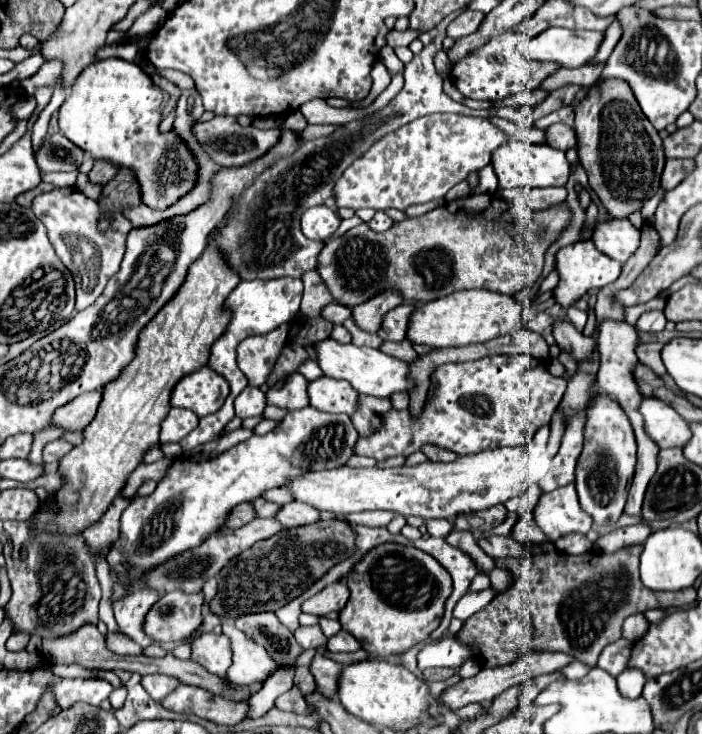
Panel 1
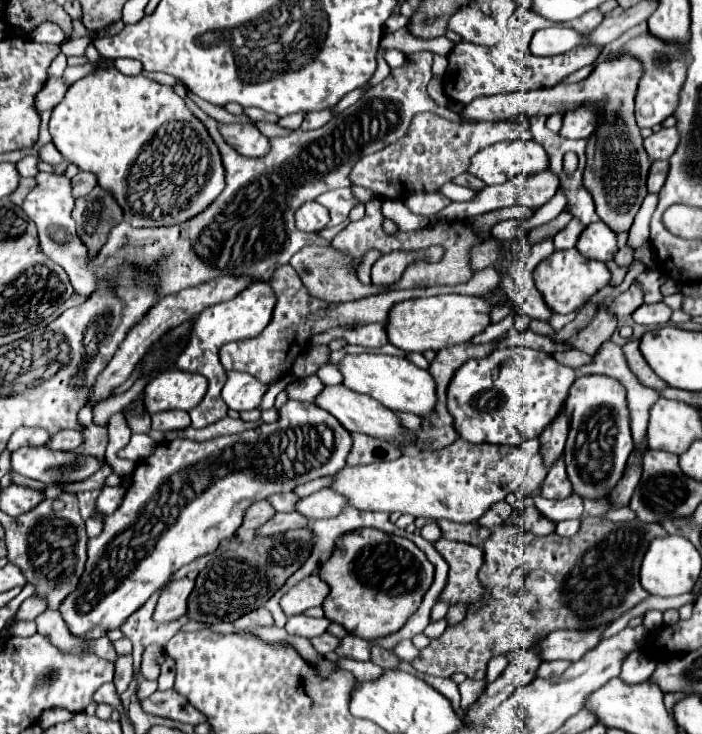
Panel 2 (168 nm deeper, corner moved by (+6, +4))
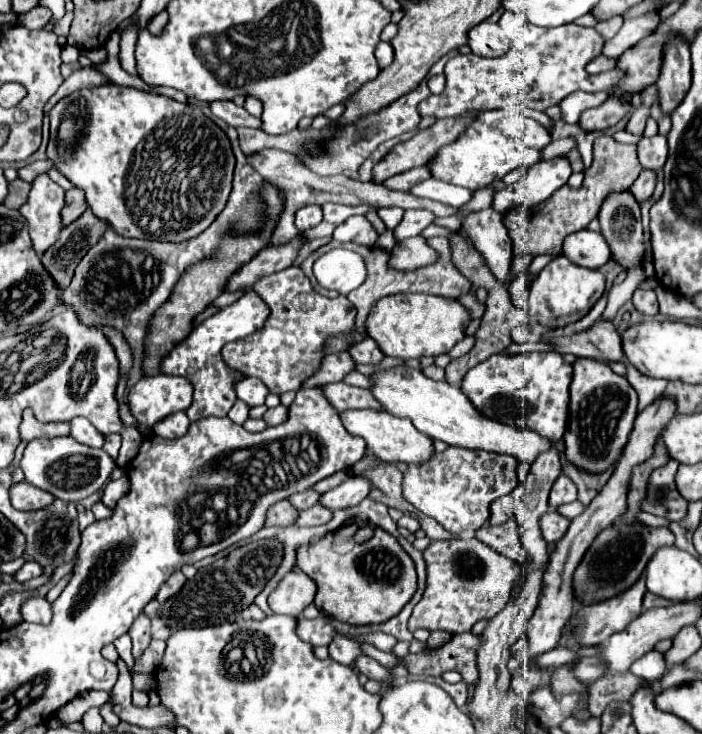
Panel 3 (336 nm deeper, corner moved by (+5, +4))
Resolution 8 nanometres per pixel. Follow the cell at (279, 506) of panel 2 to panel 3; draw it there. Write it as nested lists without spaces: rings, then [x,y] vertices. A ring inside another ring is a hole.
[[[307,489],[307,491],[303,491],[303,493],[297,493],[297,495],[293,495],[293,497],[289,497],[289,501],[301,511],[301,509],[309,509],[311,505],[315,505],[317,501],[319,501],[319,493],[315,491],[315,489]]]

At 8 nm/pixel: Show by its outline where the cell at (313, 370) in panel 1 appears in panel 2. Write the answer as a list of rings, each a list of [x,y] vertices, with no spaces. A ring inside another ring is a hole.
[[[332,363],[322,365],[316,375],[320,377],[320,381],[322,381],[324,385],[338,385],[338,383],[342,383],[342,375],[340,375],[338,367],[332,365]]]

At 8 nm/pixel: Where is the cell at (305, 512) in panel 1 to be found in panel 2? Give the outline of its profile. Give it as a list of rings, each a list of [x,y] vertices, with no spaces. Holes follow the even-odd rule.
[[[322,489],[314,495],[308,495],[308,497],[300,499],[294,509],[298,513],[302,513],[304,517],[308,517],[310,521],[314,521],[314,519],[336,517],[344,509],[344,505],[346,505],[346,499],[342,495]]]

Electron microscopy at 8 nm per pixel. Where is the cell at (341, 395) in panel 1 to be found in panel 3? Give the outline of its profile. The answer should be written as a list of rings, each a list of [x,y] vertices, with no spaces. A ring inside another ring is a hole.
[[[369,409],[345,411],[345,413],[341,413],[341,421],[349,433],[363,437],[367,443],[367,449],[373,451],[383,461],[401,461],[405,465],[421,465],[423,461],[429,461],[435,453],[433,441],[427,435],[419,433],[411,425],[411,421],[399,419],[387,411],[369,411]]]

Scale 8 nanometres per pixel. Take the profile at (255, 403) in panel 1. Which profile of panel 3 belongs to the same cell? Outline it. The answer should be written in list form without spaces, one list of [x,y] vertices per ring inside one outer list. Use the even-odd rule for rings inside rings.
[[[245,377],[243,381],[239,381],[235,385],[235,391],[237,391],[237,397],[241,401],[245,401],[249,407],[263,405],[265,397],[269,393],[269,389],[259,379],[255,379],[255,377]]]

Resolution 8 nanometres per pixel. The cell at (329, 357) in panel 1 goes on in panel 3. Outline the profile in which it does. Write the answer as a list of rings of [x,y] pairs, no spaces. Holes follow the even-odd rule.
[[[395,367],[381,371],[371,377],[373,387],[371,393],[383,405],[383,409],[395,417],[409,419],[421,433],[431,439],[445,441],[447,445],[463,447],[463,449],[483,449],[489,453],[513,455],[517,461],[525,461],[533,465],[535,457],[551,447],[551,441],[539,437],[539,433],[531,429],[513,429],[511,425],[503,425],[499,421],[491,421],[483,417],[469,401],[469,397],[449,383],[427,379],[421,371],[411,367]]]

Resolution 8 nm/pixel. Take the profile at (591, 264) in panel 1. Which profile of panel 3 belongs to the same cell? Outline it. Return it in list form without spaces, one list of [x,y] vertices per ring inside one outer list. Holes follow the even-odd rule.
[[[559,255],[549,265],[545,265],[543,271],[531,283],[527,299],[527,317],[533,323],[545,327],[565,327],[567,323],[575,323],[581,317],[585,317],[591,311],[591,307],[601,299],[603,291],[605,277],[599,271],[571,265],[571,261],[565,255]]]

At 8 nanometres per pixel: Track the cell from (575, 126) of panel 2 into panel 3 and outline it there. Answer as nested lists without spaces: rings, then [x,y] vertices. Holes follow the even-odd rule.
[[[611,95],[603,105],[595,107],[595,109],[587,109],[581,115],[579,125],[585,131],[603,131],[607,127],[615,127],[621,119],[625,119],[631,113],[631,101],[629,99],[621,99],[617,95]]]

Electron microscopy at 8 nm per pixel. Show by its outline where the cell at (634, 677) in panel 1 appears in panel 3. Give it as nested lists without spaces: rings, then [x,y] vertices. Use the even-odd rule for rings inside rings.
[[[649,651],[647,655],[639,657],[633,665],[631,665],[631,671],[647,681],[657,681],[665,675],[667,671],[667,665],[665,665],[665,657],[663,653],[659,651]]]

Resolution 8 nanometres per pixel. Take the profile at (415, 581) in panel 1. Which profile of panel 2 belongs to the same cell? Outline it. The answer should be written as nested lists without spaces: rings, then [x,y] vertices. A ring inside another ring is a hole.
[[[358,529],[340,537],[332,557],[320,565],[320,579],[330,585],[330,595],[322,605],[326,619],[340,623],[350,635],[374,641],[406,625],[434,581],[434,565],[406,537]]]

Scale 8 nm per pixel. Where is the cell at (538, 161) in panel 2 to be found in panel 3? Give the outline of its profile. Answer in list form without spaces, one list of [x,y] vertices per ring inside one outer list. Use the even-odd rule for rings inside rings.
[[[487,111],[481,113],[475,123],[467,127],[467,131],[457,137],[453,143],[443,145],[435,157],[429,161],[429,171],[433,179],[453,183],[459,187],[467,187],[471,191],[483,189],[491,185],[493,181],[501,179],[509,171],[517,167],[529,167],[539,161],[539,151],[531,147],[519,147],[511,137],[505,137],[497,127],[495,127],[495,113],[499,111]]]

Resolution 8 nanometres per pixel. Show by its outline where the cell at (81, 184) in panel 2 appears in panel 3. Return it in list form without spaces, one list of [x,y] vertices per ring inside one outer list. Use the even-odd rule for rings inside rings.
[[[71,189],[65,193],[65,207],[61,211],[61,217],[63,217],[63,227],[73,223],[83,211],[87,209],[87,203],[85,203],[85,197],[83,197],[83,191],[81,189]]]

